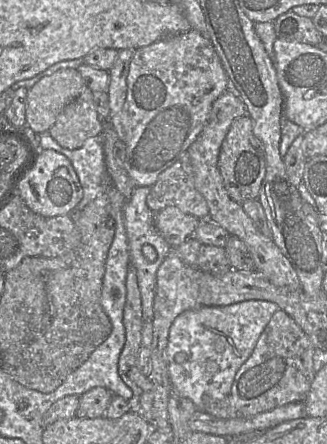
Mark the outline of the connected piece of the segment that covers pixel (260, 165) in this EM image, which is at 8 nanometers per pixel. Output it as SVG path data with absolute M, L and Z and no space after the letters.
M249 115L236 119L224 138L218 168L228 195L236 202L258 199L266 175L266 157L262 142L253 133L254 122Z

